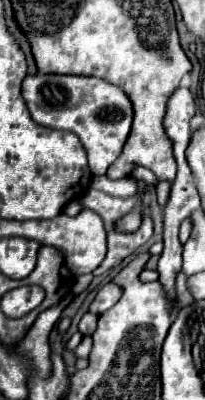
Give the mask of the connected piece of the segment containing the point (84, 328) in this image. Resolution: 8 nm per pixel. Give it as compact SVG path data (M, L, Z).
M87 312L78 324L79 332L83 335L92 336L97 328L98 317L90 312Z

